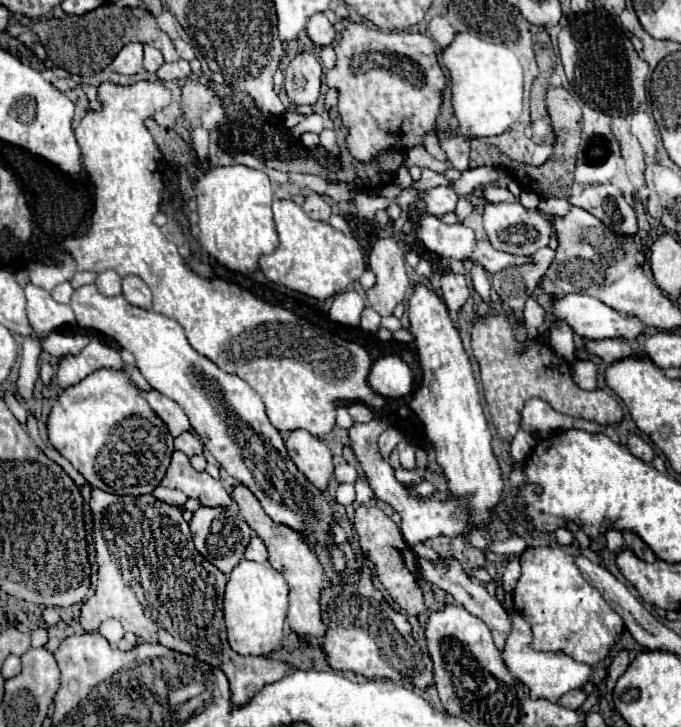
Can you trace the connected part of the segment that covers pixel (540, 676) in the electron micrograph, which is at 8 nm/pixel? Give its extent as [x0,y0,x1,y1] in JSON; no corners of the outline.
[502,613,594,703]

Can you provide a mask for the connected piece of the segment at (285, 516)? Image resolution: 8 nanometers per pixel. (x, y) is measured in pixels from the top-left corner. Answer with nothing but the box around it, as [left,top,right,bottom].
[70,285,346,573]

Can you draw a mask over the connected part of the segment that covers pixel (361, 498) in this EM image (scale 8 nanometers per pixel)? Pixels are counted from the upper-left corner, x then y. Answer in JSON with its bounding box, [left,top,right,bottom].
[354,481,374,505]

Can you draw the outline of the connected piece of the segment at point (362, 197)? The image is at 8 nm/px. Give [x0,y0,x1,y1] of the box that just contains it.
[354,191,392,219]

